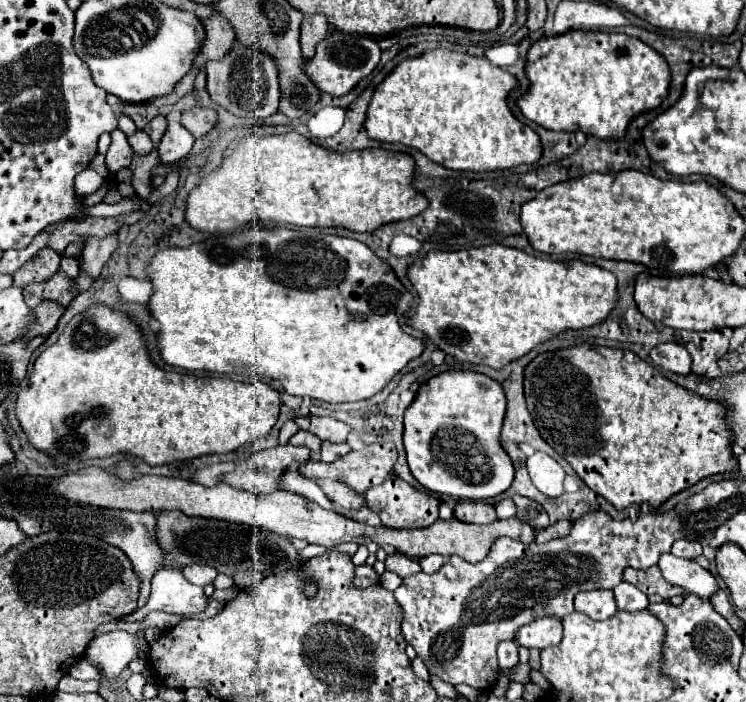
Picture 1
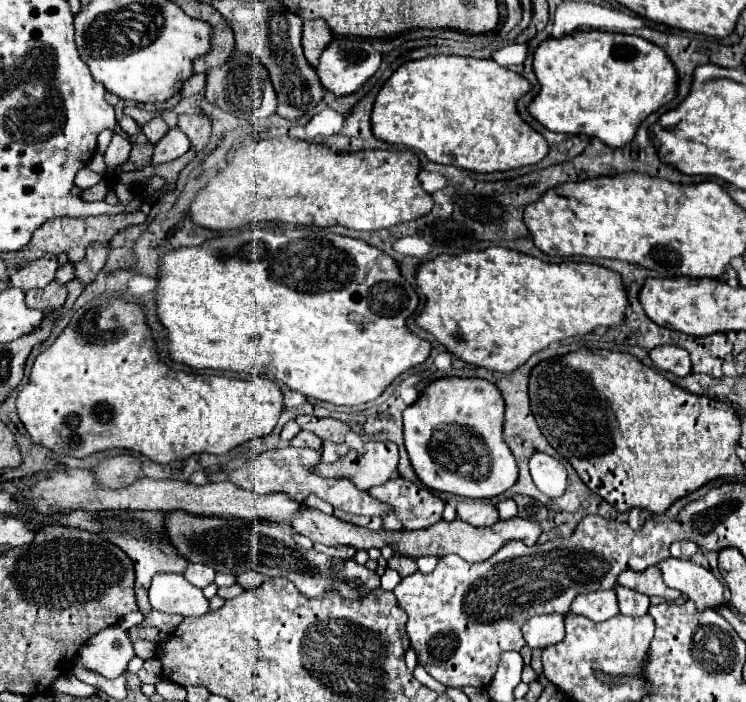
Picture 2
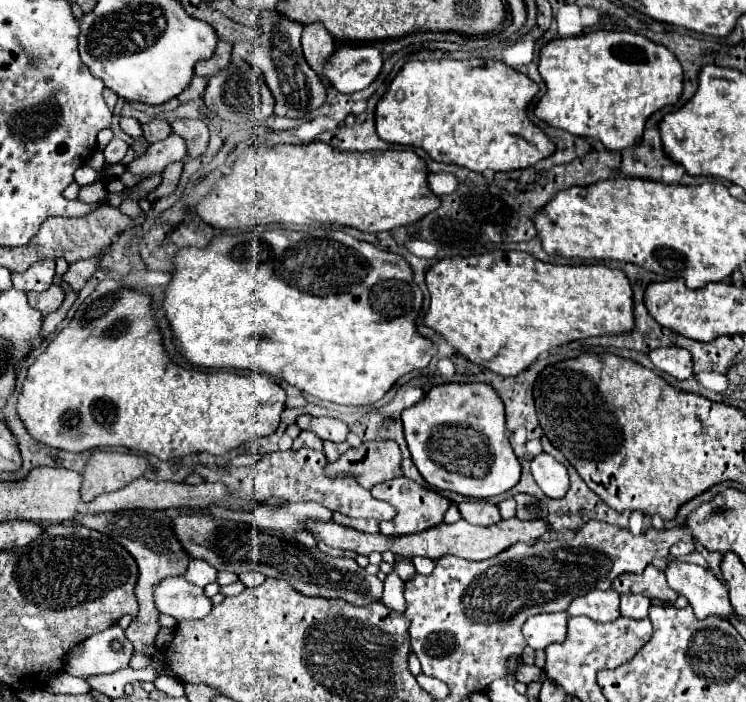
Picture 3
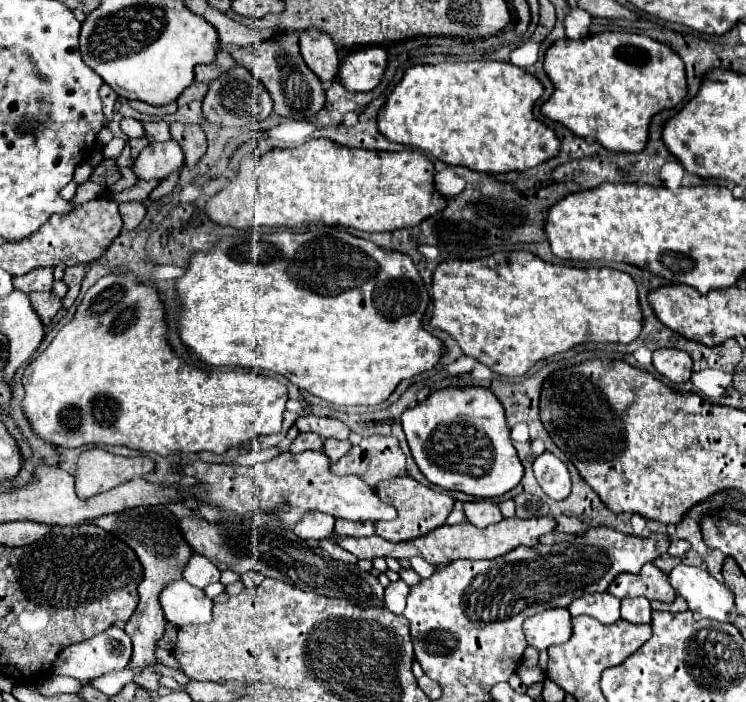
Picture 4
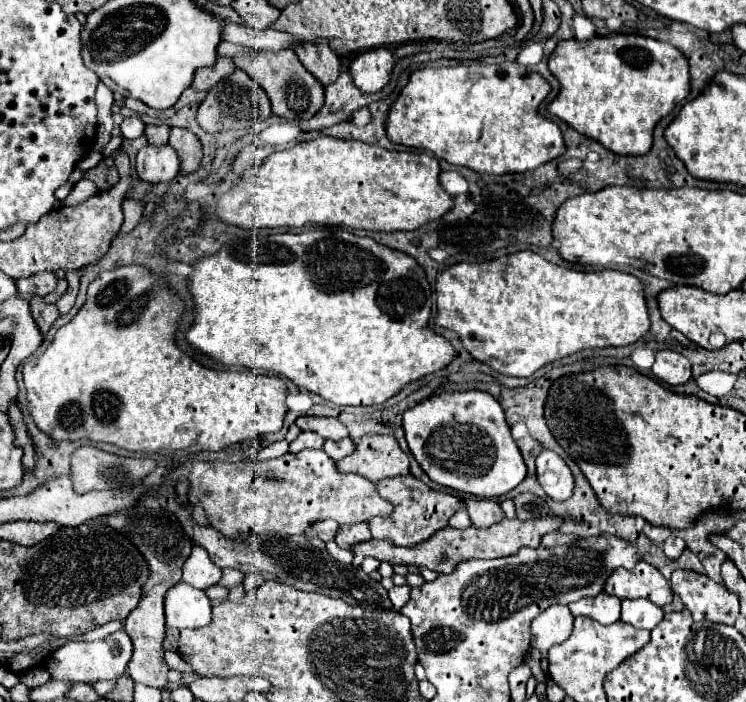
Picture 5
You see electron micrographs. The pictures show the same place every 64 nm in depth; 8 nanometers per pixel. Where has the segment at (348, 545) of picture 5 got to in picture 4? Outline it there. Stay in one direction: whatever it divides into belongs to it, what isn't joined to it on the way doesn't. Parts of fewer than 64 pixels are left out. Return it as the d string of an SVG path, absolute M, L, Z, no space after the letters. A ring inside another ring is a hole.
M336 520L336 536L338 538L362 538L362 536L372 536L372 534L374 534L372 522Z

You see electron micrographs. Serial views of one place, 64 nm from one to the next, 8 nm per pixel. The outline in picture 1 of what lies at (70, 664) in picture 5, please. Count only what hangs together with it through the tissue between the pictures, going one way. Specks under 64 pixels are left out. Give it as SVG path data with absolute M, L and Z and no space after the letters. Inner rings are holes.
M114 630L96 636L86 652L84 658L98 666L100 672L108 678L114 680L120 676L120 672L138 656L138 650L134 646L134 634L128 634L124 630Z

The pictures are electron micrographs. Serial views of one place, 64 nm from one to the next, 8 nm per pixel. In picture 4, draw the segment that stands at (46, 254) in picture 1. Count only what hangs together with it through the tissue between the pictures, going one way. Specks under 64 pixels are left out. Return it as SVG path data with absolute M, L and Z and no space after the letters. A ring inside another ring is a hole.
M38 268L24 276L14 278L14 288L20 292L50 292L52 290L52 268Z

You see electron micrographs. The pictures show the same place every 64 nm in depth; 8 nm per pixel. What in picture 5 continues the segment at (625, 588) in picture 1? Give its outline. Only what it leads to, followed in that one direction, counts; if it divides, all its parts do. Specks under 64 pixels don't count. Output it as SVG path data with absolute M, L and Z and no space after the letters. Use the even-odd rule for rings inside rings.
M638 598L638 600L624 600L622 602L622 616L620 620L634 626L634 628L644 628L652 630L656 624L664 618L662 608L652 604L650 600Z

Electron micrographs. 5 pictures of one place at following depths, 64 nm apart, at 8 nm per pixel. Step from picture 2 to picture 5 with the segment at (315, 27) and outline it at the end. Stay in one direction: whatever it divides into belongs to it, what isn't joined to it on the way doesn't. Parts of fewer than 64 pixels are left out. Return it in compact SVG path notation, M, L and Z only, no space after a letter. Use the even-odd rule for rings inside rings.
M324 40L314 42L314 44L312 42L302 42L300 46L296 46L294 52L300 58L300 62L304 64L304 68L322 86L328 86L328 84L336 82L336 78L340 74L340 60L332 52L328 42L324 42Z

